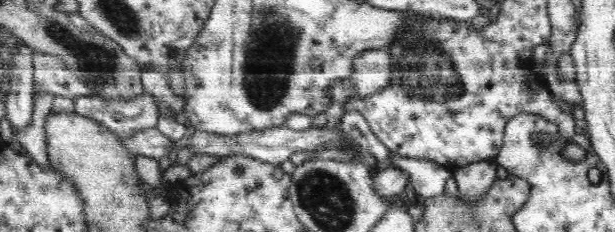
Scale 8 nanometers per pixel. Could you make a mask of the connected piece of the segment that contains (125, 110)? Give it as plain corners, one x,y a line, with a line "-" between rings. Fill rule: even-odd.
146,91
133,100
78,96
73,104
74,112
101,123
120,138
131,138
139,130
157,127
160,115
153,97

